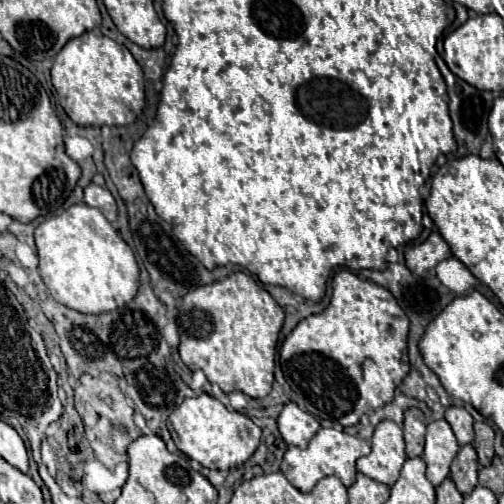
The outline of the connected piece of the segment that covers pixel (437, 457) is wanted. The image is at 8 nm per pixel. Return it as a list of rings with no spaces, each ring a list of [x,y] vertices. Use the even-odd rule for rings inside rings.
[[[444,419],[428,423],[426,447],[424,447],[422,459],[428,465],[426,477],[430,479],[430,483],[434,487],[440,485],[448,477],[450,465],[452,465],[452,459],[456,457],[456,453],[458,453],[458,443],[456,443],[456,437],[454,437],[450,425]]]

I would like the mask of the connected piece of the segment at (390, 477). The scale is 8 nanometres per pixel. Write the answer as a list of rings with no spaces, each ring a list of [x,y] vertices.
[[[380,421],[372,435],[370,455],[360,457],[356,461],[356,467],[366,477],[378,483],[394,485],[404,461],[406,453],[404,453],[402,427],[396,425],[394,421]]]

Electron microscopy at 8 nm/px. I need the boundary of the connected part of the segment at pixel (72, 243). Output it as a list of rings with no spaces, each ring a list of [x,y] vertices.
[[[86,203],[70,205],[60,215],[42,221],[36,227],[36,247],[40,275],[50,295],[76,311],[98,315],[130,303],[138,293],[138,263],[132,249],[106,217]]]

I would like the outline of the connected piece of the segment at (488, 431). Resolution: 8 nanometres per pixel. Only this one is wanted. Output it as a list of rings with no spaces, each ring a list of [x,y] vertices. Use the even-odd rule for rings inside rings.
[[[474,423],[474,449],[478,453],[478,461],[480,465],[490,465],[492,457],[494,457],[494,431],[488,423]]]

